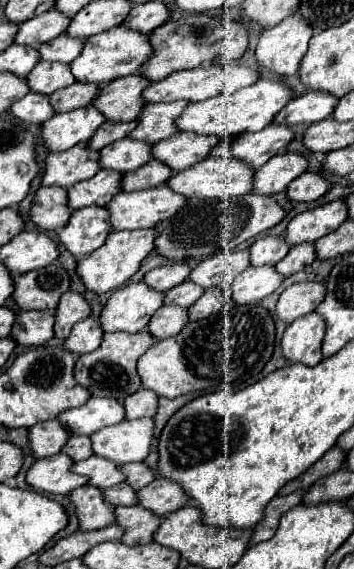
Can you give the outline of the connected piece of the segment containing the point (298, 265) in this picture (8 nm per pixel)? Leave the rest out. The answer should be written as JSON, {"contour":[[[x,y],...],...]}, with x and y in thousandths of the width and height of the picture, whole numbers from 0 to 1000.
{"contour":[[[850,427],[839,434],[828,434],[782,466],[782,480],[794,480],[799,487],[816,487],[816,483],[833,483],[839,476],[850,476],[856,469],[879,466],[890,459],[890,438],[884,438],[884,427]]]}

